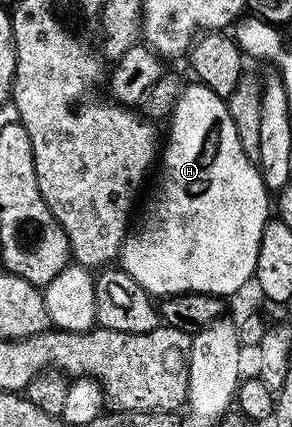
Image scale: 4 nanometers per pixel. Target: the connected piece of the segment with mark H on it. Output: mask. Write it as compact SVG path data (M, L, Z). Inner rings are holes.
M200 83L186 84L181 94L177 96L177 102L173 105L173 111L168 118L169 138L164 138L163 148L159 153L160 164L165 164L161 169L161 178L157 181L157 198L145 209L141 217L141 226L130 232L121 244L121 256L119 258L120 268L125 270L139 287L143 287L154 298L173 297L177 293L210 293L222 299L229 299L232 293L237 293L245 284L254 280L257 271L257 260L259 259L259 239L263 235L263 227L271 217L271 193L266 189L261 171L254 162L243 155L243 147L239 143L239 135L235 131L235 123L231 123L231 115L226 98L215 95L211 87Z

